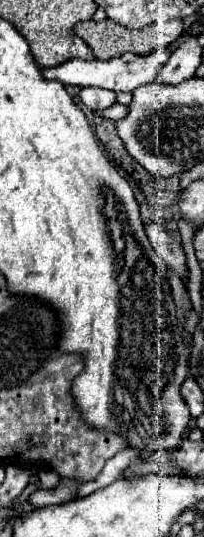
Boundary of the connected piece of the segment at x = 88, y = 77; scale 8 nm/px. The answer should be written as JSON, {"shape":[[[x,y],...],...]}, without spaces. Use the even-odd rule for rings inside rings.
{"shape":[[[159,48],[147,56],[139,56],[139,54],[123,54],[119,58],[113,60],[67,60],[61,66],[53,66],[53,68],[43,68],[41,74],[45,80],[59,80],[61,84],[71,84],[71,86],[97,86],[97,88],[107,88],[113,92],[133,92],[135,88],[155,82],[159,76],[161,66],[167,62],[169,52],[165,48]]]}

